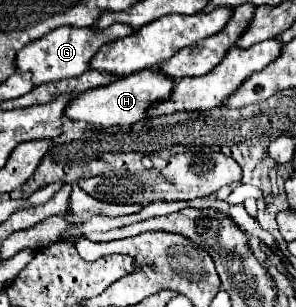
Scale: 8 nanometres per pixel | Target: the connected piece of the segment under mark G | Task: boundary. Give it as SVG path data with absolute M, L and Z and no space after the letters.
M113 24L105 30L99 28L77 28L77 26L61 26L59 30L51 30L43 38L27 44L19 54L17 54L17 70L19 72L33 72L33 82L35 86L45 84L45 82L55 82L63 78L77 78L81 76L87 68L91 58L99 52L99 48L111 40L125 38L133 34L135 28L127 24Z

